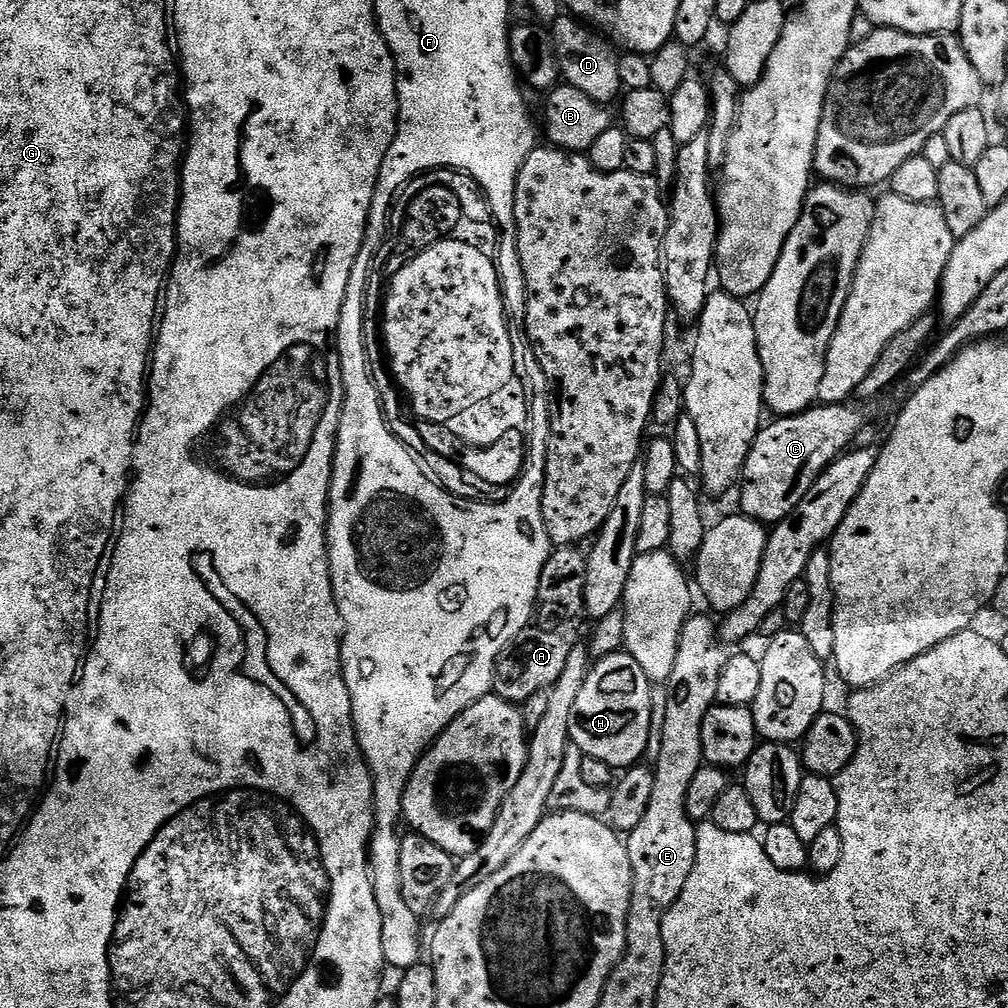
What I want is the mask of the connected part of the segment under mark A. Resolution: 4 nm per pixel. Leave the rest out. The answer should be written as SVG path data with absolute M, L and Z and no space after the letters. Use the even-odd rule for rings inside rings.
M575 546L553 547L551 551L538 572L536 611L532 613L532 621L505 648L492 675L492 692L517 706L534 698L534 694L548 692L558 682L562 670L566 670L570 650L581 643L580 627L586 621L584 591L588 558L580 555Z

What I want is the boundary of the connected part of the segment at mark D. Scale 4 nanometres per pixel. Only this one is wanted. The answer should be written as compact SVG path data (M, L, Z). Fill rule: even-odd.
M561 14L550 25L550 35L563 83L574 86L574 90L582 90L582 94L586 94L586 98L590 98L595 104L611 105L611 100L616 95L616 99L621 95L620 56L617 49L601 33L571 14Z

